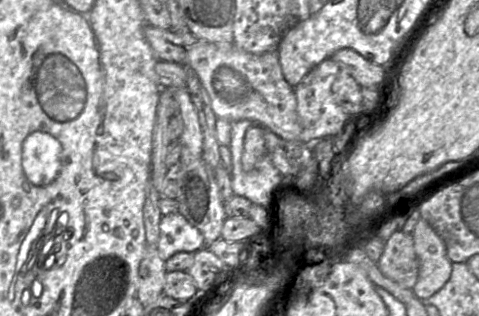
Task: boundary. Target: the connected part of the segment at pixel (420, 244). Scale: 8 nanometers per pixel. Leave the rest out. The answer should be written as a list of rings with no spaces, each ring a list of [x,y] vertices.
[[[419,219],[412,236],[419,260],[418,280],[412,290],[416,297],[425,300],[449,280],[452,262],[447,256],[445,242],[425,219]]]

